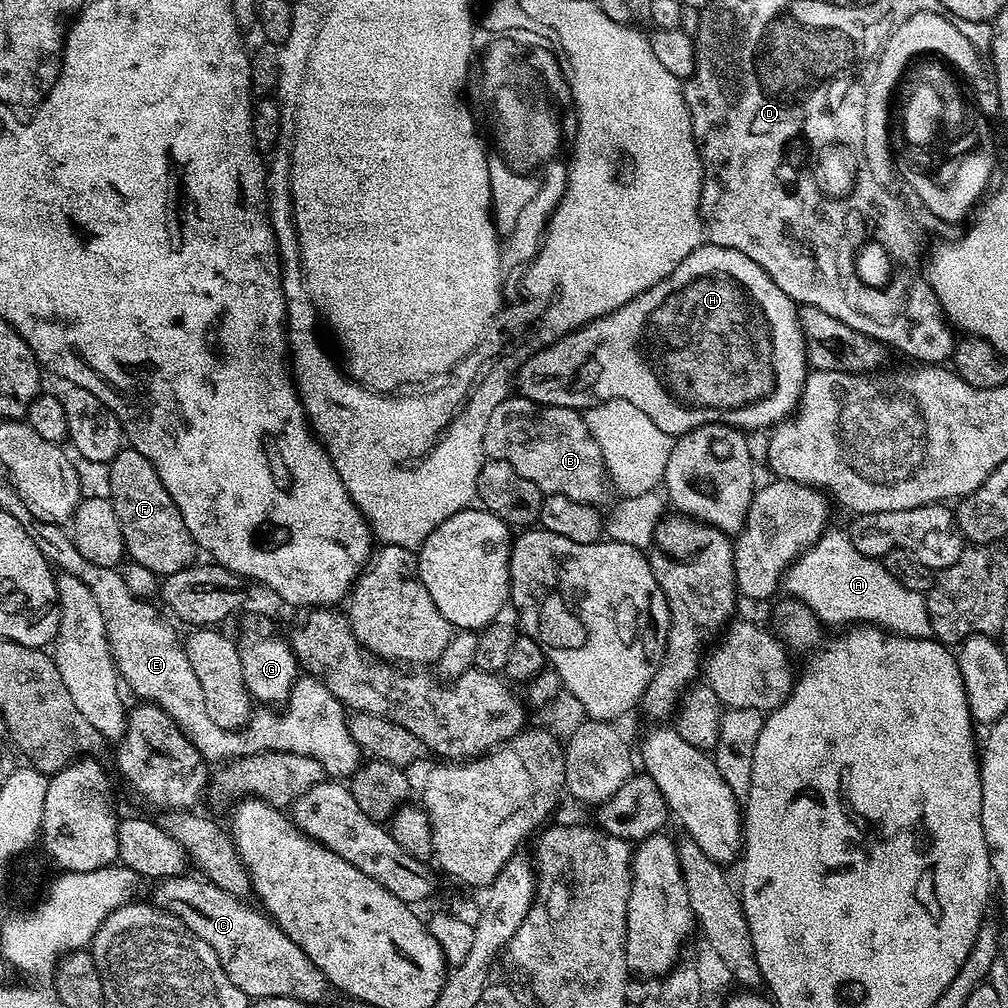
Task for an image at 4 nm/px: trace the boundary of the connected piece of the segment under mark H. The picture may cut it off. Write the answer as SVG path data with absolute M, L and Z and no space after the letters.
M705 242L686 258L682 258L682 262L674 266L674 270L665 280L659 280L654 286L640 292L621 308L606 312L597 320L592 320L589 324L583 324L573 332L568 332L559 340L553 340L551 344L535 349L515 373L514 388L515 391L520 391L517 393L525 400L533 400L538 405L554 408L584 410L605 400L625 400L638 406L638 410L642 410L642 414L646 414L646 418L650 418L654 426L658 426L667 436L679 438L690 430L700 428L703 424L728 424L731 428L741 430L771 429L781 420L786 420L793 415L796 405L800 403L800 392L804 389L805 375L804 335L800 333L797 305L776 285L774 278L758 262L754 262L749 256L734 248L723 248L718 244Z

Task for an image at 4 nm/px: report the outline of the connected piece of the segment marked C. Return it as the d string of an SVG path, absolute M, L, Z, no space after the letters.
M195 875L169 876L161 879L156 888L157 909L168 913L169 917L181 920L181 922L195 934L218 958L224 973L230 978L238 990L242 990L250 998L261 996L285 996L301 1000L305 1006L316 1004L324 996L324 991L329 991L330 985L322 970L306 958L306 954L293 942L283 930L276 925L276 921L269 918L263 911L254 912L241 897L231 896L226 890L208 883L203 878Z

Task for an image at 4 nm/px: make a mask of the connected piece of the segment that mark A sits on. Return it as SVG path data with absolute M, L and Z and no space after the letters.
M825 531L814 545L810 545L804 553L792 561L782 580L783 591L789 597L800 600L807 606L817 621L828 624L844 624L840 626L856 626L861 622L895 632L901 636L933 635L932 617L928 614L928 601L925 593L915 592L902 584L890 574L890 570L877 557L867 556L856 547L853 537L844 532Z

